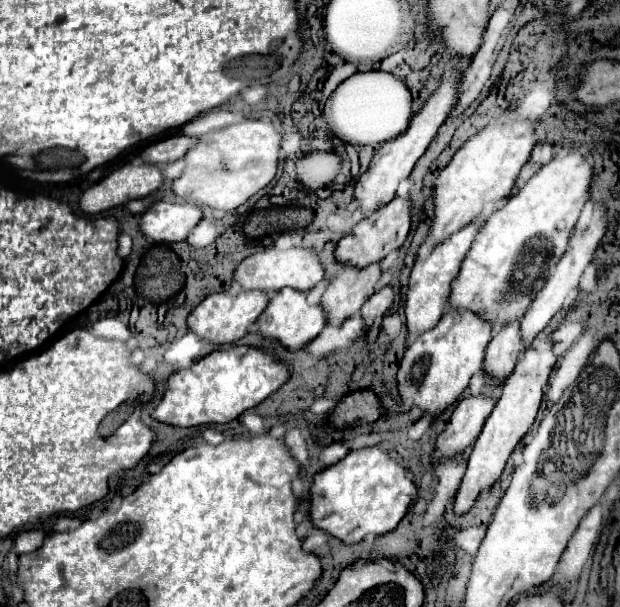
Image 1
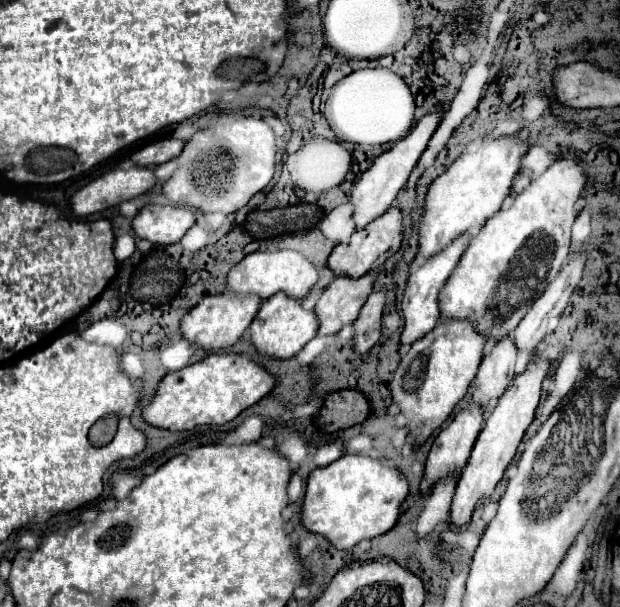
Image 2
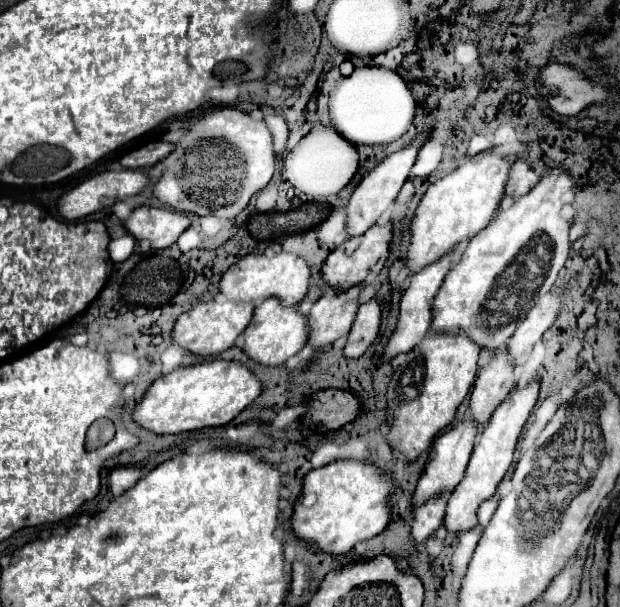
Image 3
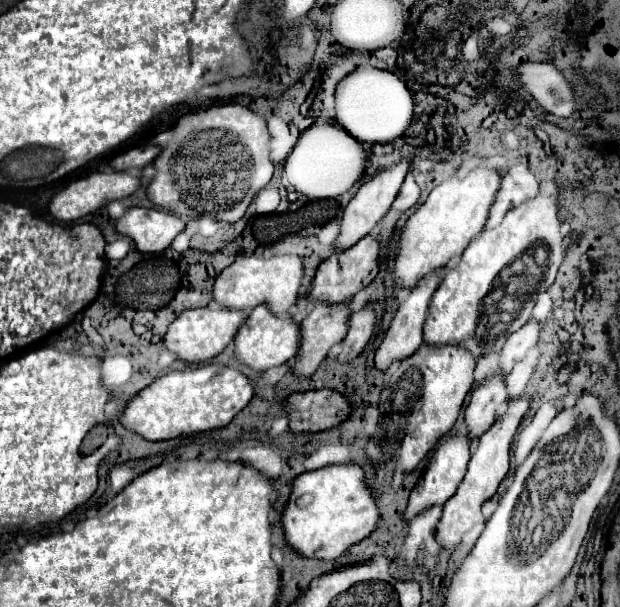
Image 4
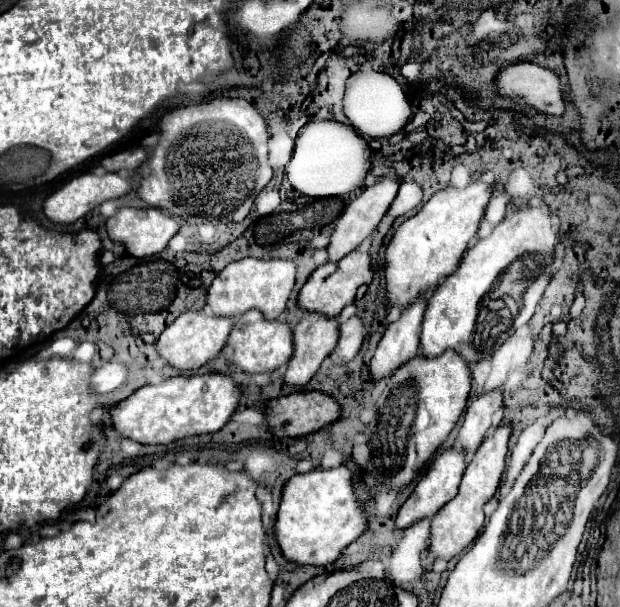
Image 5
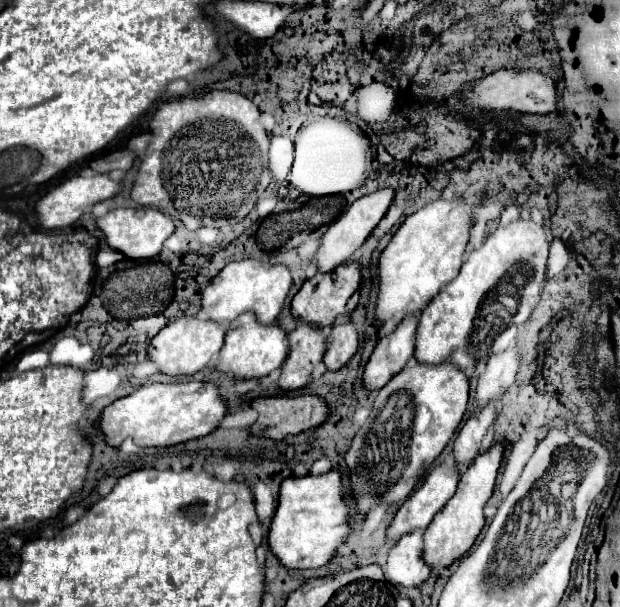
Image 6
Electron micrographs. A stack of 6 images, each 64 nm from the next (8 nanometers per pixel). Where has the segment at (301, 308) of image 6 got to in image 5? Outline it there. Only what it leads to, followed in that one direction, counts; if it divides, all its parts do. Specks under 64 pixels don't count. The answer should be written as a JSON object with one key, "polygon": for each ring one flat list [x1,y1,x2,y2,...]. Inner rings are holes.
{"polygon":[[354,250,348,256,344,256,340,262,326,262,322,264,304,284,304,288,298,294,298,308,306,312,318,312,326,318,334,318,342,312,344,306,352,304,356,298,356,292,360,286,368,286,372,280,370,270,370,254,362,250]]}

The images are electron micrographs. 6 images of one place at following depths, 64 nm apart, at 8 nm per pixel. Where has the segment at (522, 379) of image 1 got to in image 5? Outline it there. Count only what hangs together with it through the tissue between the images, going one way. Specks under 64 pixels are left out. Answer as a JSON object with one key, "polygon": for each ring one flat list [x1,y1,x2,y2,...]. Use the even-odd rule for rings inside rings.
{"polygon":[[510,424,498,426,494,436,490,440,486,440,476,454,472,456,472,460,468,460,466,472,462,476,462,484,458,494,434,516,432,520,432,528,430,528,430,554,434,558,442,558,442,560,452,560,454,556,458,556,460,552,464,552,464,548,468,544,474,542,474,538,478,536,480,528,484,526,484,512,482,506,494,496,500,476,504,472,504,464,506,464,506,452,508,452,508,438,510,438]]}

